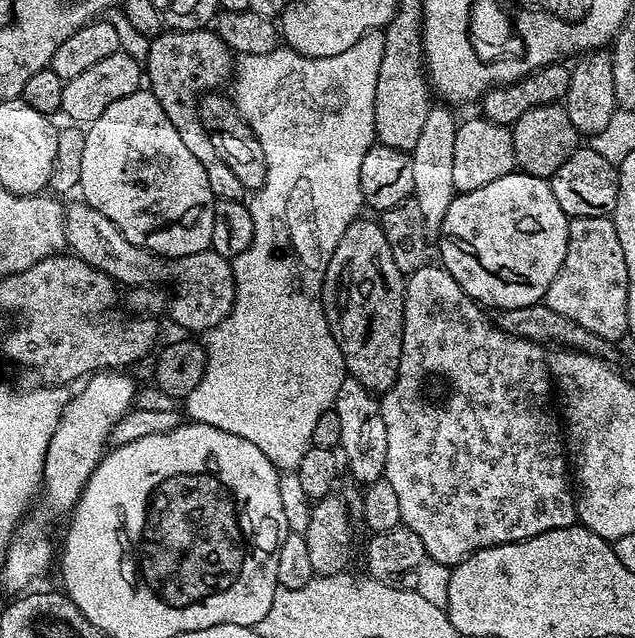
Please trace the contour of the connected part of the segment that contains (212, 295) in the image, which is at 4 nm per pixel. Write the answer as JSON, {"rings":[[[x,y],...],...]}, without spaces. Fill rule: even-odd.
{"rings":[[[77,201],[77,203],[68,203],[64,213],[64,228],[66,229],[66,247],[77,259],[86,261],[94,269],[106,273],[112,279],[125,283],[125,288],[142,287],[145,284],[167,284],[167,279],[173,279],[176,282],[176,292],[173,290],[170,295],[170,302],[167,314],[172,315],[172,319],[180,327],[185,327],[185,332],[203,333],[210,330],[227,317],[232,311],[232,306],[236,304],[236,282],[232,276],[232,265],[229,260],[223,259],[217,251],[211,249],[199,251],[193,255],[187,255],[181,259],[166,259],[159,255],[153,255],[152,252],[126,241],[126,237],[110,221],[110,217],[102,217],[98,209],[94,209],[89,203]]]}

